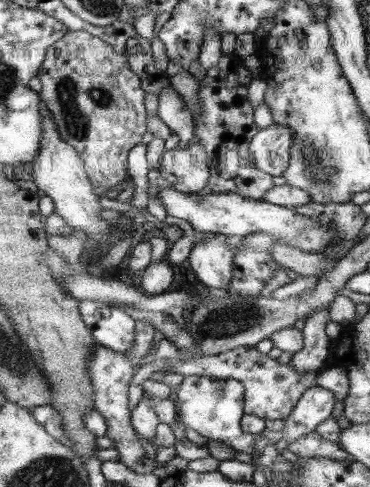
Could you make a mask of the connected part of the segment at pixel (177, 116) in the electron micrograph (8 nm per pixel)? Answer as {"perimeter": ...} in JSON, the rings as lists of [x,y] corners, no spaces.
{"perimeter":[[[174,88],[159,91],[157,117],[178,137],[178,148],[188,147],[188,142],[195,137],[194,117]]]}

